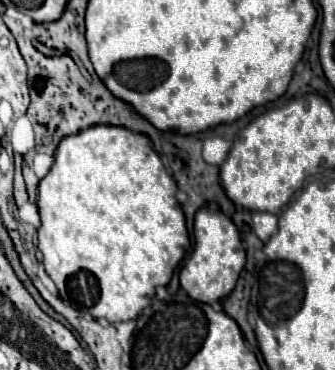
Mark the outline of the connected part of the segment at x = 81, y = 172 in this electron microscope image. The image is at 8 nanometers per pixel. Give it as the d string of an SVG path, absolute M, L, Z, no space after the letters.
M92 125L76 135L68 135L60 141L58 149L56 149L56 161L50 169L50 173L40 181L38 185L38 209L40 209L40 217L42 217L42 225L38 229L38 247L44 255L44 265L46 265L46 273L52 277L52 281L58 287L58 293L62 299L70 299L70 303L74 307L78 307L80 311L88 311L94 319L108 319L110 323L118 323L118 321L130 321L136 319L140 315L140 311L144 307L150 305L150 299L156 293L156 287L160 285L168 285L174 269L178 267L178 263L184 259L186 249L190 247L190 237L188 237L188 229L186 229L186 217L182 213L180 203L176 201L176 181L172 179L172 175L166 171L160 155L152 149L148 135L140 135L134 133L126 127L108 127L108 125Z

